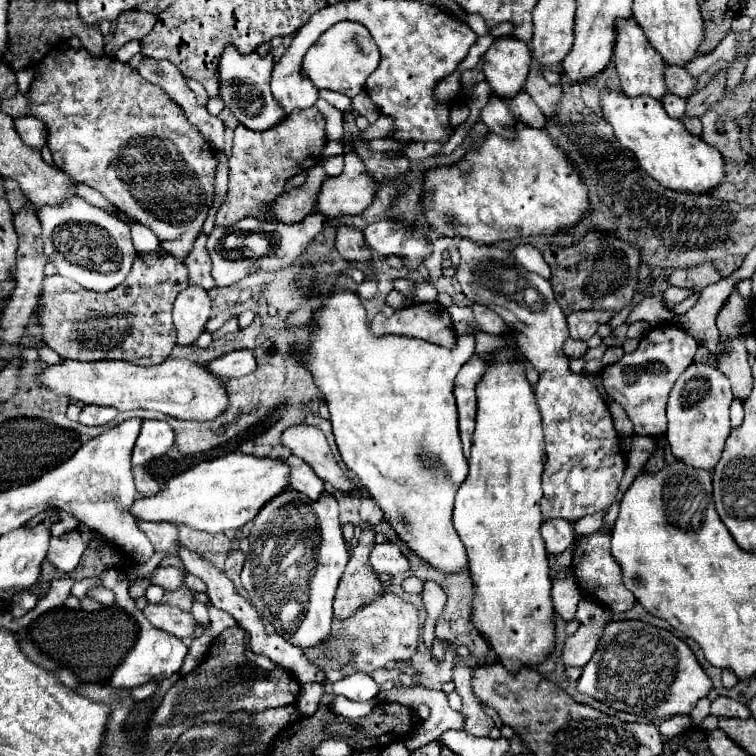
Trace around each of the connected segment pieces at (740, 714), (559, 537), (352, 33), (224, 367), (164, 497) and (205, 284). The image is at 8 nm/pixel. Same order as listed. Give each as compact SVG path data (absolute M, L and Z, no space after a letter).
M719 696L717 700L711 702L711 714L719 716L719 718L723 718L723 716L727 716L727 718L749 718L751 716L751 712L745 704L737 702L733 698L727 698L727 696Z
M565 520L543 522L541 536L545 540L545 548L549 554L561 554L573 542L573 526Z
M337 22L325 30L319 40L307 50L301 64L301 74L309 78L317 88L343 92L355 98L365 88L365 80L375 72L377 66L379 52L369 30L359 22Z
M243 350L243 352L227 352L219 358L213 358L213 360L205 362L205 368L213 376L227 380L227 378L241 378L241 376L253 372L255 364L257 362L255 362L253 352Z
M231 452L221 458L199 462L197 466L173 476L167 480L165 488L155 496L141 496L131 504L131 514L137 520L147 522L169 522L169 524L185 524L195 530L205 532L225 532L239 530L251 518L257 516L259 508L283 492L287 484L289 468L271 458L255 458L251 454Z
M187 256L185 266L189 270L189 282L191 284L197 284L205 290L215 288L215 282L211 278L211 264L195 264L195 260L189 260L189 256Z

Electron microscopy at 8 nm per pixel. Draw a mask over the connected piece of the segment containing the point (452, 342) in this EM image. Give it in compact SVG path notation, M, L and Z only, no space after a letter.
M439 302L411 304L407 308L395 310L391 318L377 314L371 322L371 332L375 336L395 334L423 338L433 344L453 350L457 346L457 336L453 330L453 320L445 306Z

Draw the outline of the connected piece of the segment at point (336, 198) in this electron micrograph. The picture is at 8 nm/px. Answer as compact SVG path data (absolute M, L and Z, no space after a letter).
M345 154L345 168L339 176L329 176L321 184L319 198L317 198L317 210L325 214L327 218L339 218L343 214L361 214L371 200L375 198L375 182L371 174L367 172L365 164L357 154Z

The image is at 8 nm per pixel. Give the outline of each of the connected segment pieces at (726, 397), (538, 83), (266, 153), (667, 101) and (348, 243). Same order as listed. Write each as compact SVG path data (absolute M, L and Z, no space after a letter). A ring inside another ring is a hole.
M693 362L675 382L667 402L669 426L665 438L669 440L673 456L687 460L687 464L695 468L711 470L719 462L723 444L731 432L731 422L729 422L731 400L733 394L725 374L713 368L711 364Z
M533 68L527 76L527 82L525 82L525 92L531 94L531 98L539 104L539 108L543 110L545 116L551 116L553 114L553 106L557 104L559 96L561 96L561 84L555 84L551 86L545 78L543 78L543 72Z
M315 106L285 116L277 126L265 132L253 132L243 124L239 124L235 128L233 150L229 156L229 192L225 204L243 204L245 216L267 220L261 208L273 202L273 198L283 192L285 182L289 178L315 166L317 158L321 158L325 144L327 144L325 120ZM315 146L317 146L317 158L315 158Z
M665 94L663 106L665 106L669 116L683 118L685 116L685 108L687 108L687 98L681 98L681 96L675 96L675 94Z
M337 224L335 226L335 246L337 252L345 258L345 260L359 260L365 262L369 260L369 248L365 246L363 240L363 232L355 226L347 226L347 224Z

